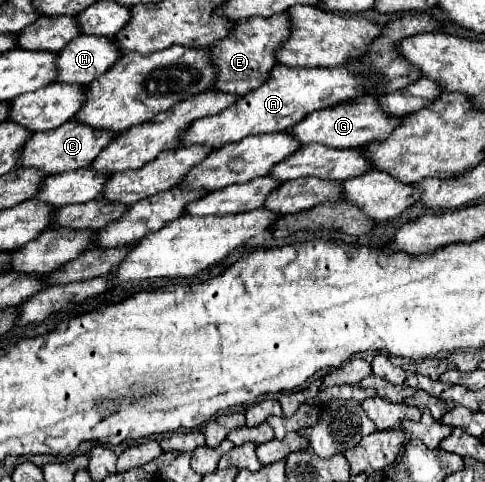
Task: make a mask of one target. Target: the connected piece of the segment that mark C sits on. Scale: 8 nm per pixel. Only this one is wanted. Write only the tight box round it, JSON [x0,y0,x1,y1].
[20,120,112,174]

